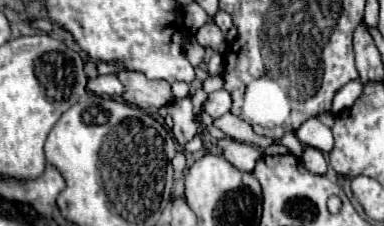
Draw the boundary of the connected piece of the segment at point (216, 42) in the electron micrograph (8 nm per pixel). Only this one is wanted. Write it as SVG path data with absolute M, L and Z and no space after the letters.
M207 22L205 26L201 26L199 30L197 30L197 34L195 34L195 38L197 38L197 42L201 44L201 46L205 46L205 48L213 48L215 52L223 52L227 46L225 46L225 36L223 36L223 32L217 28L217 24L215 22Z

